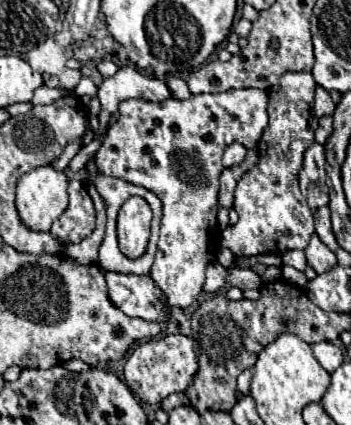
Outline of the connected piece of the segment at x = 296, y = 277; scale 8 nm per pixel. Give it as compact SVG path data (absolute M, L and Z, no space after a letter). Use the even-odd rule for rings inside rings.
M282 266L282 278L290 283L299 287L304 287L308 282L304 272L300 272L290 266Z

